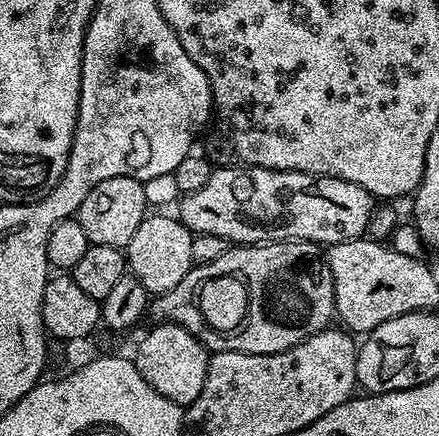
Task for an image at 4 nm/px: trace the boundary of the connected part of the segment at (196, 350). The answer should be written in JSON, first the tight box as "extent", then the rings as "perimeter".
{"extent":[135,322,211,406],"perimeter":[[[172,322],[157,324],[137,344],[135,363],[139,374],[143,374],[143,382],[151,386],[151,390],[159,390],[163,398],[171,398],[171,402],[188,406],[199,398],[199,390],[203,390],[203,378],[207,378],[207,366],[211,355],[209,349],[202,346],[183,326]]]}

